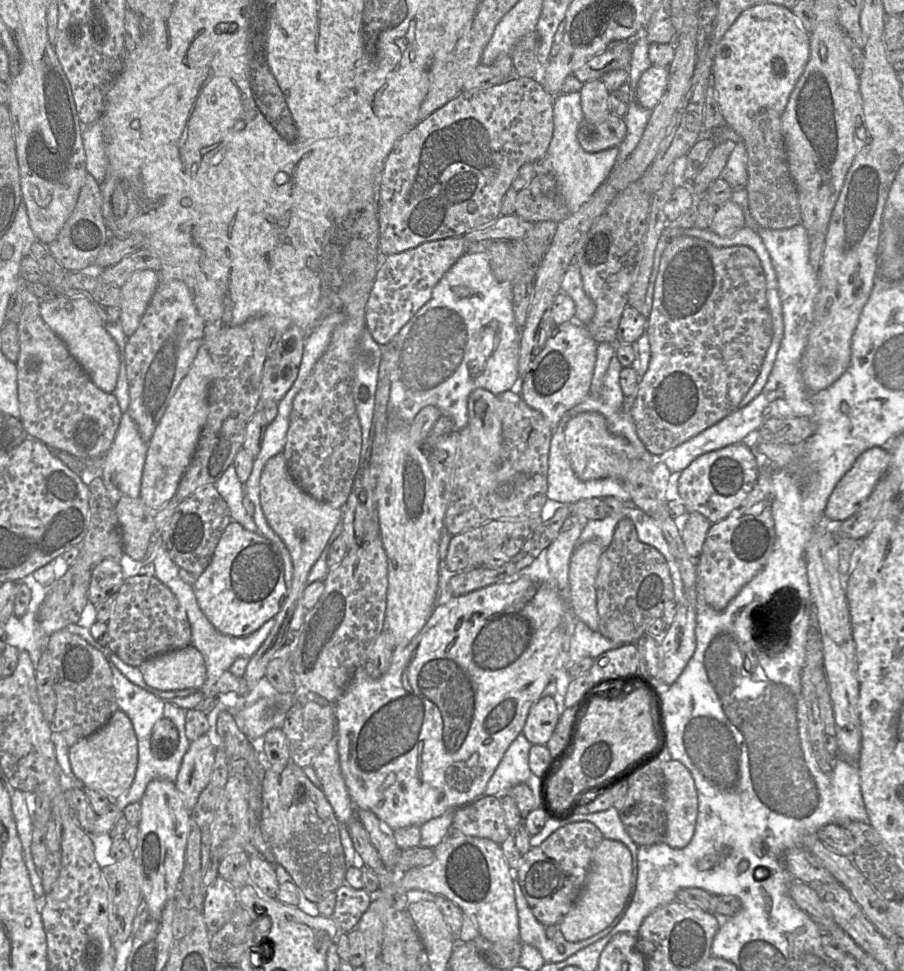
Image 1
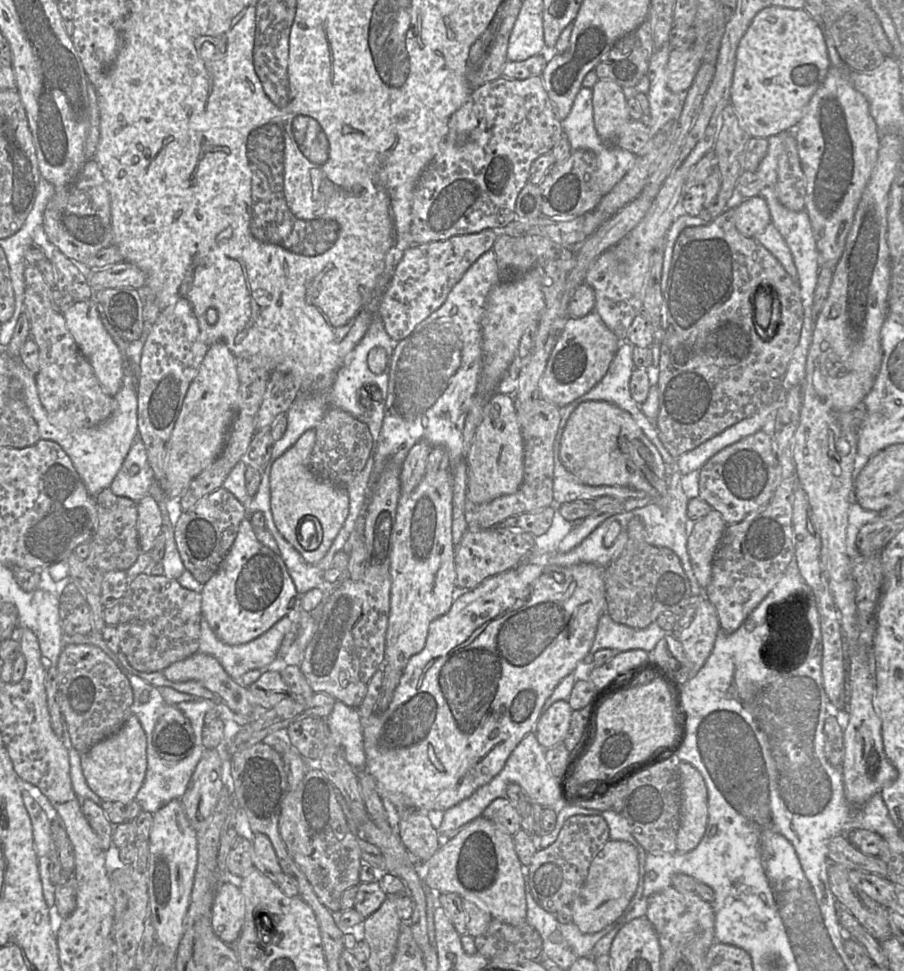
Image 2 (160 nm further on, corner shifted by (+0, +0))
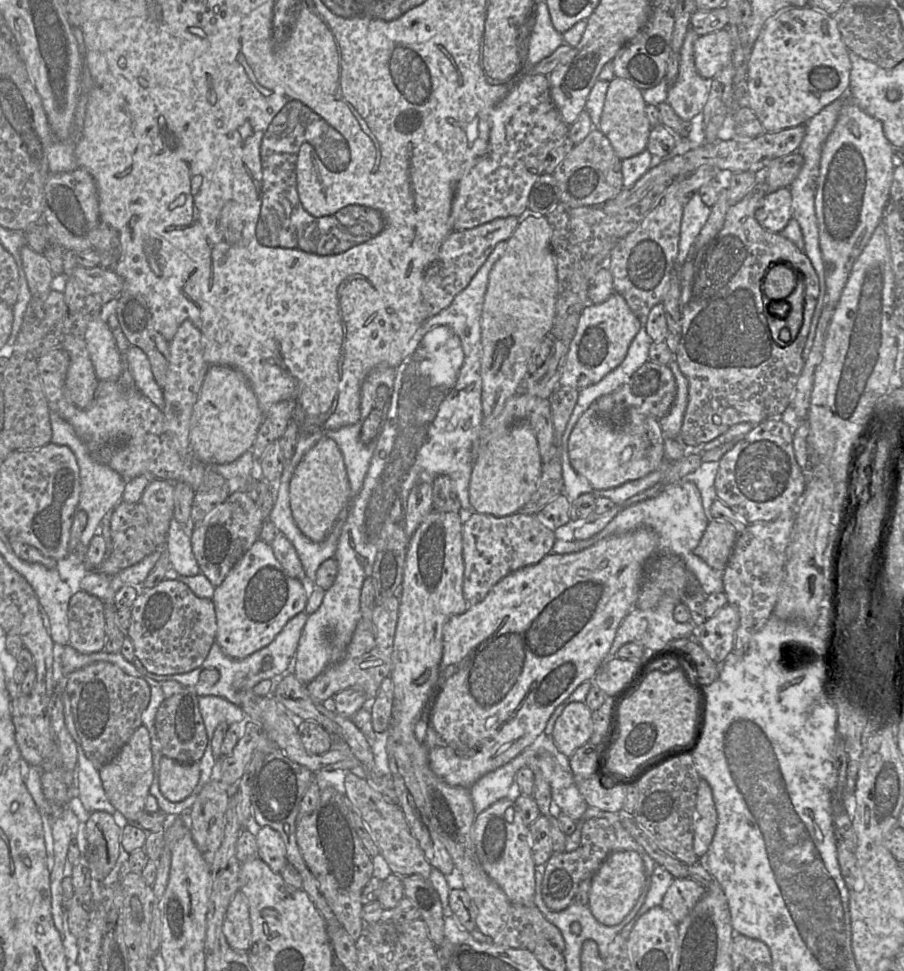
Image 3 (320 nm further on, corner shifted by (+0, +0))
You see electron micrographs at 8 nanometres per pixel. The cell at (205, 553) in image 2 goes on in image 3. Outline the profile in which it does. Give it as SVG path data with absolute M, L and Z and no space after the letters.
M235 491L199 524L194 524L190 535L192 551L201 573L214 587L224 581L235 564L260 539L264 521L254 500L246 492Z

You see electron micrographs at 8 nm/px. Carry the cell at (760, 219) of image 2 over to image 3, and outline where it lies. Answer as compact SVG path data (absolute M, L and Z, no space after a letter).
M788 187L768 193L760 202L755 218L773 233L780 233L792 219L792 196Z

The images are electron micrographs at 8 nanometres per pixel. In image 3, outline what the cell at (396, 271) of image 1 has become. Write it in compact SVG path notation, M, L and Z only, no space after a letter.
M515 216L497 218L475 228L452 231L443 241L436 258L424 271L421 288L422 301L431 318L446 309L455 296L464 290L495 246L507 241L519 225Z

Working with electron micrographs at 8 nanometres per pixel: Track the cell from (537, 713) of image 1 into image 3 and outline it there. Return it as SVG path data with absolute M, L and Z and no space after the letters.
M572 702L557 718L551 737L556 748L570 757L589 741L592 733L592 711L584 702Z

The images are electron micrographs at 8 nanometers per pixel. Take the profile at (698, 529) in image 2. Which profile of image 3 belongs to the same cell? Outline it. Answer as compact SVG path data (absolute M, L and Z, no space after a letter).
M710 520L694 552L711 568L724 571L738 535L728 522Z

